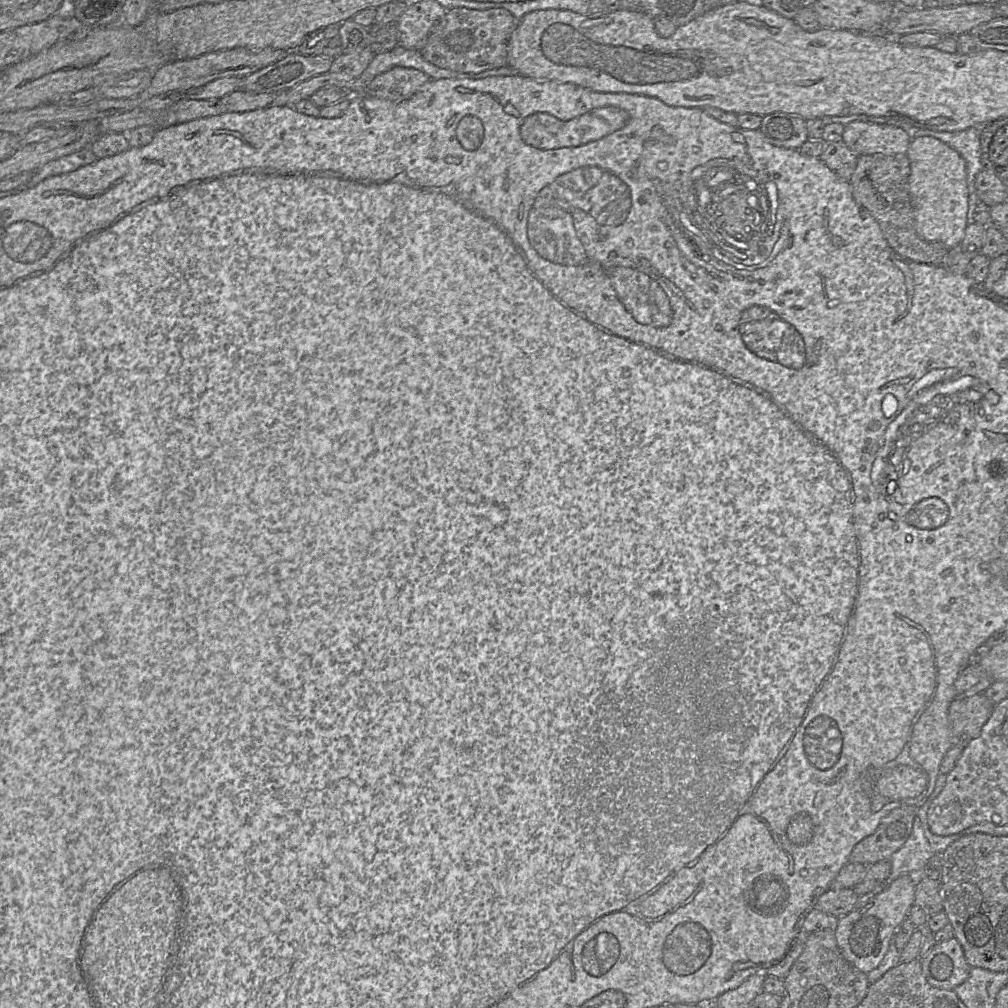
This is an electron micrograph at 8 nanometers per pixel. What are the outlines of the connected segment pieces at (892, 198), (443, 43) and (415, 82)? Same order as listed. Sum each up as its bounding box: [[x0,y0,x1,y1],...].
[[849,154,948,265],[420,9,518,73],[365,66,430,102]]

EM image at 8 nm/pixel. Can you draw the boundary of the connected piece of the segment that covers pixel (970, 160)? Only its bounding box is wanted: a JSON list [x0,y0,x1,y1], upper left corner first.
[896,123,983,224]

